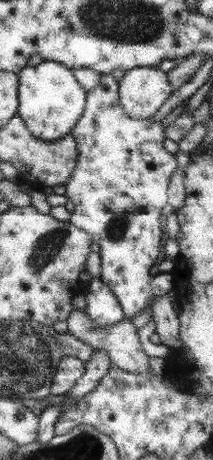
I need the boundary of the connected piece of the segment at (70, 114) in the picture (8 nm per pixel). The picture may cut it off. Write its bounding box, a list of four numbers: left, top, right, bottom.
[18,60,88,142]

